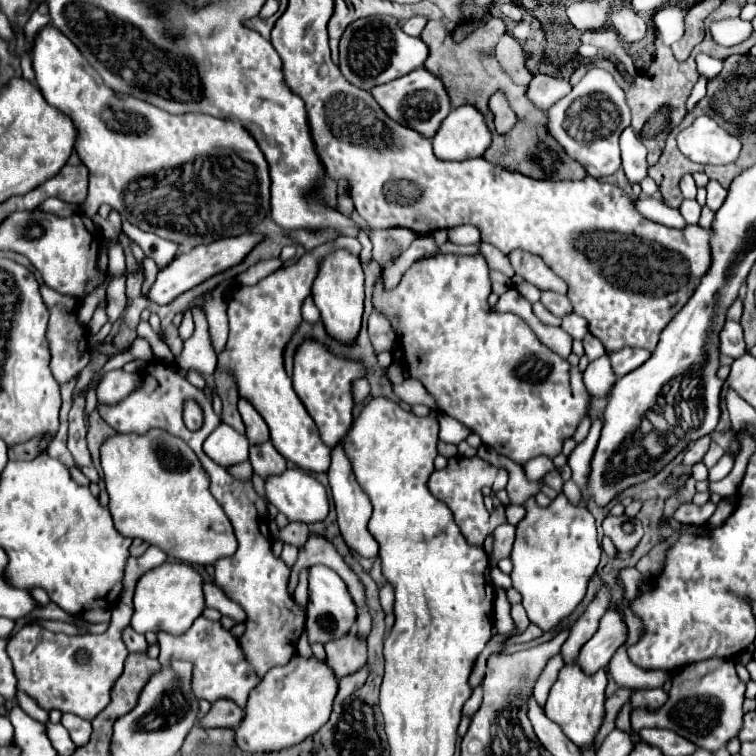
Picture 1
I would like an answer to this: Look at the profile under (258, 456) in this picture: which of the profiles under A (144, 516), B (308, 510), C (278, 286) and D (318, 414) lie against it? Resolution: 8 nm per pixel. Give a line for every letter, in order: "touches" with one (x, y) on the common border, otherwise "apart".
A: apart
B: touches (277, 475)
C: touches (279, 452)
D: apart

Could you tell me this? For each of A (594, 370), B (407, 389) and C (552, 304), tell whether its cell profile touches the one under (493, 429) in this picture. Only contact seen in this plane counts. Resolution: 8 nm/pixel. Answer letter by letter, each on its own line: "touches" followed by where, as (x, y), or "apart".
A: touches (584, 385)
B: touches (425, 389)
C: apart

